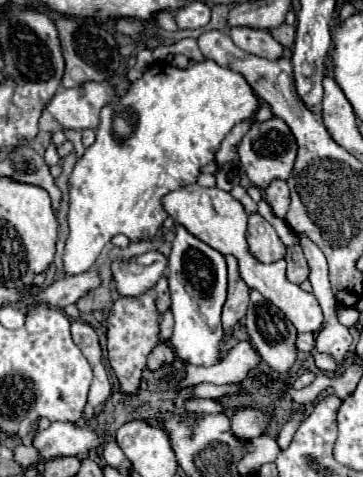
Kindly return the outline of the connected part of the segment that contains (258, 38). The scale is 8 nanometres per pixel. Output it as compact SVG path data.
M236 27L236 29L230 29L230 37L242 51L270 61L278 61L284 53L284 47L264 29Z

